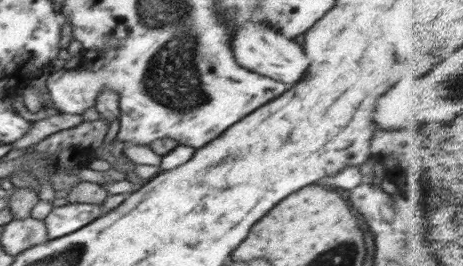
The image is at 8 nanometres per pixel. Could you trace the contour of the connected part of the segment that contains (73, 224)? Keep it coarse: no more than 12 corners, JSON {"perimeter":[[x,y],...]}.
{"perimeter":[[96,204],[53,207],[43,221],[50,239],[87,226],[104,211]]}

